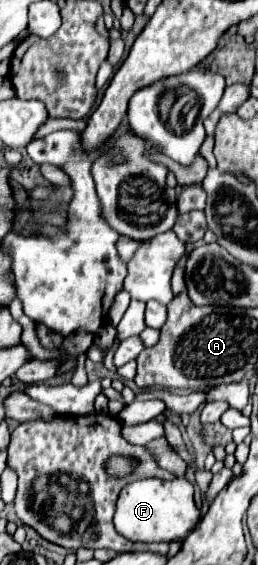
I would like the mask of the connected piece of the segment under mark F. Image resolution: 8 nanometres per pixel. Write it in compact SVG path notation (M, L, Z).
M146 478L130 482L122 488L116 504L114 526L116 530L138 542L174 542L186 538L200 522L200 508L194 502L194 486L186 478L158 480Z

